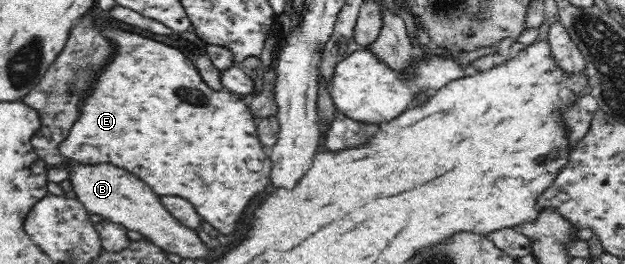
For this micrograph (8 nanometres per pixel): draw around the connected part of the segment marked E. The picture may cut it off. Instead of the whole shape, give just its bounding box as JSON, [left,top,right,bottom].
[58,27,271,234]

